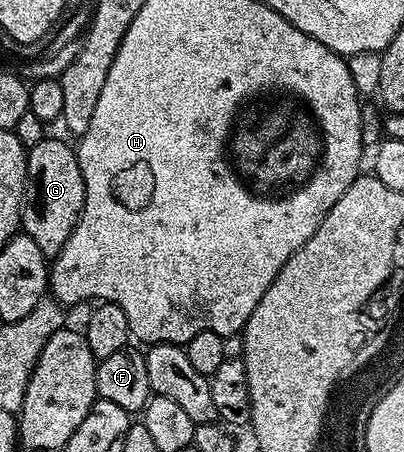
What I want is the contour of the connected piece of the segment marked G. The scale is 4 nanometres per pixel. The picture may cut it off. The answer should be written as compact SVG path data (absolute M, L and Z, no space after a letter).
M46 136L38 144L27 147L27 152L28 179L24 185L24 204L20 211L20 225L23 233L28 234L30 240L38 244L38 248L42 248L44 257L51 260L58 252L62 252L66 240L70 240L70 232L74 232L82 216L82 208L86 200L86 184L82 180L82 168L76 158L76 150L68 147L62 139Z

